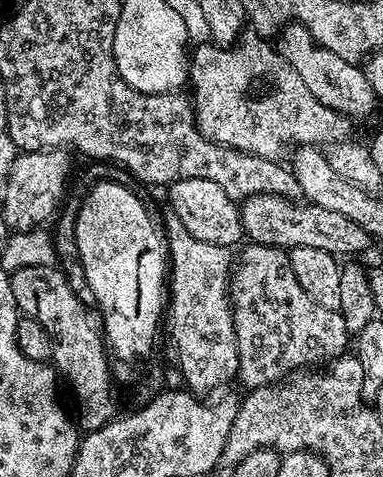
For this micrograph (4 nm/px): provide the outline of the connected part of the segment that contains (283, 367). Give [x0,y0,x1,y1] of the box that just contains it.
[231,248,349,389]

